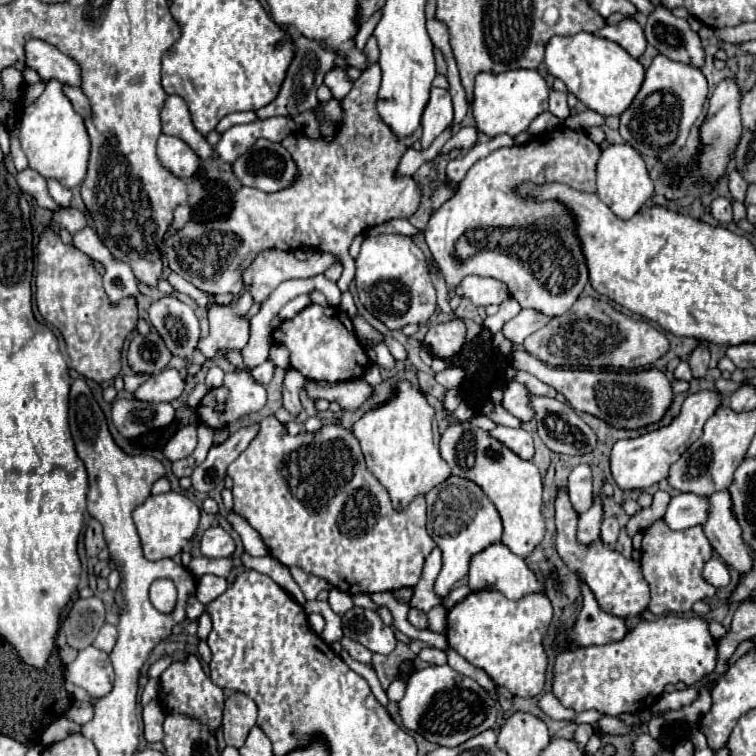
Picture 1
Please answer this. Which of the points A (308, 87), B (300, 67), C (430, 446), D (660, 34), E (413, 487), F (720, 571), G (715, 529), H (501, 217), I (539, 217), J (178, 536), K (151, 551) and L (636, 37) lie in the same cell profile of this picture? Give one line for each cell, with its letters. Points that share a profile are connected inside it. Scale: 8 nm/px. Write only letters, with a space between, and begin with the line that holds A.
A B
C E
D
F
G
H I
J K
L

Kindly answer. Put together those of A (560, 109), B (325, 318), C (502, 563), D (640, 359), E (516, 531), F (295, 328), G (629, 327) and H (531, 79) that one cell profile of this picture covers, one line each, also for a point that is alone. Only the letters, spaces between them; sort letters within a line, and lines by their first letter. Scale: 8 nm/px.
A
B F
C
D G
E
H

